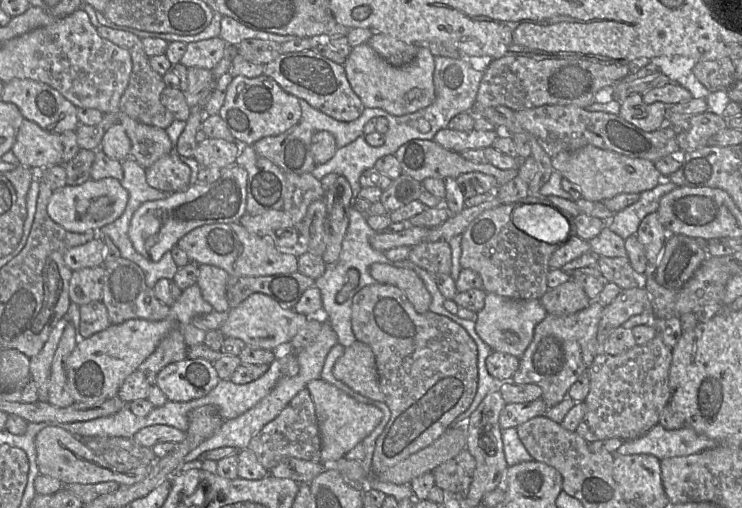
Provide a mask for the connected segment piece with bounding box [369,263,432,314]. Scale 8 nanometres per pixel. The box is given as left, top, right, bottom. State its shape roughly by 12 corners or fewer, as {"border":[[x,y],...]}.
{"border":[[374,263],[377,282],[401,289],[418,313],[431,294],[415,271]]}

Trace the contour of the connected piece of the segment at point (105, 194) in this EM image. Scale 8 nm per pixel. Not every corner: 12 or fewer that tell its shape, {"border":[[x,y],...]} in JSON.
{"border":[[115,178],[54,190],[48,214],[65,230],[99,231],[129,194]]}

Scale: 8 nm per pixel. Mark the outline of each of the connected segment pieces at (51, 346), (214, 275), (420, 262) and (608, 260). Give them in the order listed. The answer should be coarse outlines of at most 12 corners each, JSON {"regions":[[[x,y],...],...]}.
{"regions":[[[59,320],[38,354],[30,358],[38,401],[49,402],[54,354],[68,324]],[[197,265],[196,284],[216,312],[229,311],[223,269]],[[423,241],[408,260],[430,273],[451,272],[447,241]],[[599,256],[605,281],[621,289],[645,288],[646,277],[628,258]]]}

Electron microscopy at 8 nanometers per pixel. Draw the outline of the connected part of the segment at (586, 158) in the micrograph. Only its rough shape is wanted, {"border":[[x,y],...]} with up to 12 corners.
{"border":[[587,145],[551,157],[582,198],[659,184],[653,162]]}

